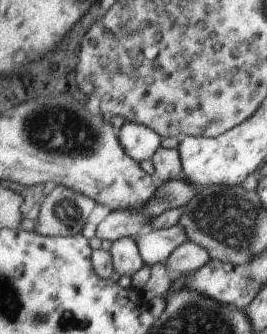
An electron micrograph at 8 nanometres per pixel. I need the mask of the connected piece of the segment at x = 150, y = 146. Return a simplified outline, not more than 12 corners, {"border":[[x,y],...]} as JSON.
{"border":[[125,122],[118,139],[138,164],[152,160],[161,147],[158,133]]}

